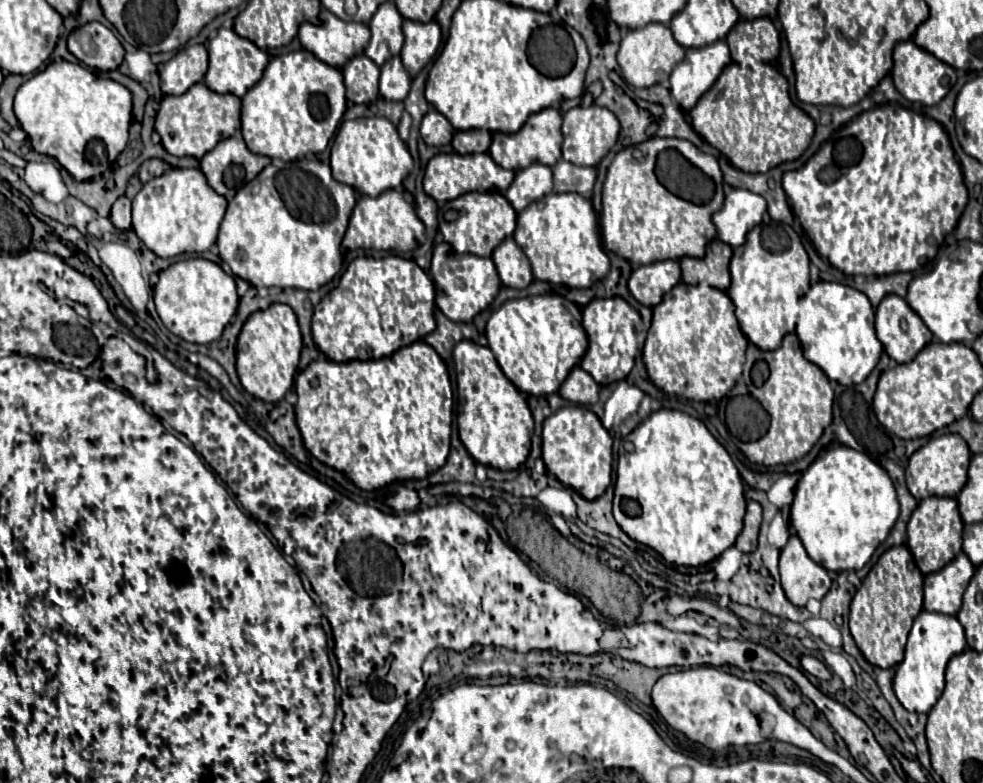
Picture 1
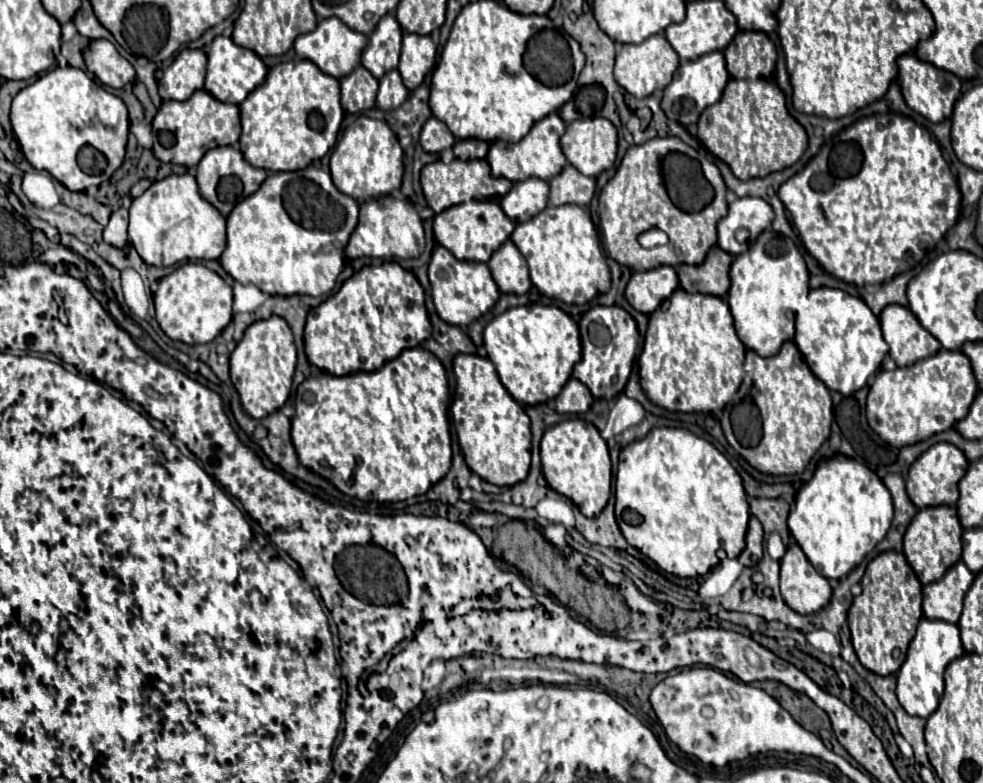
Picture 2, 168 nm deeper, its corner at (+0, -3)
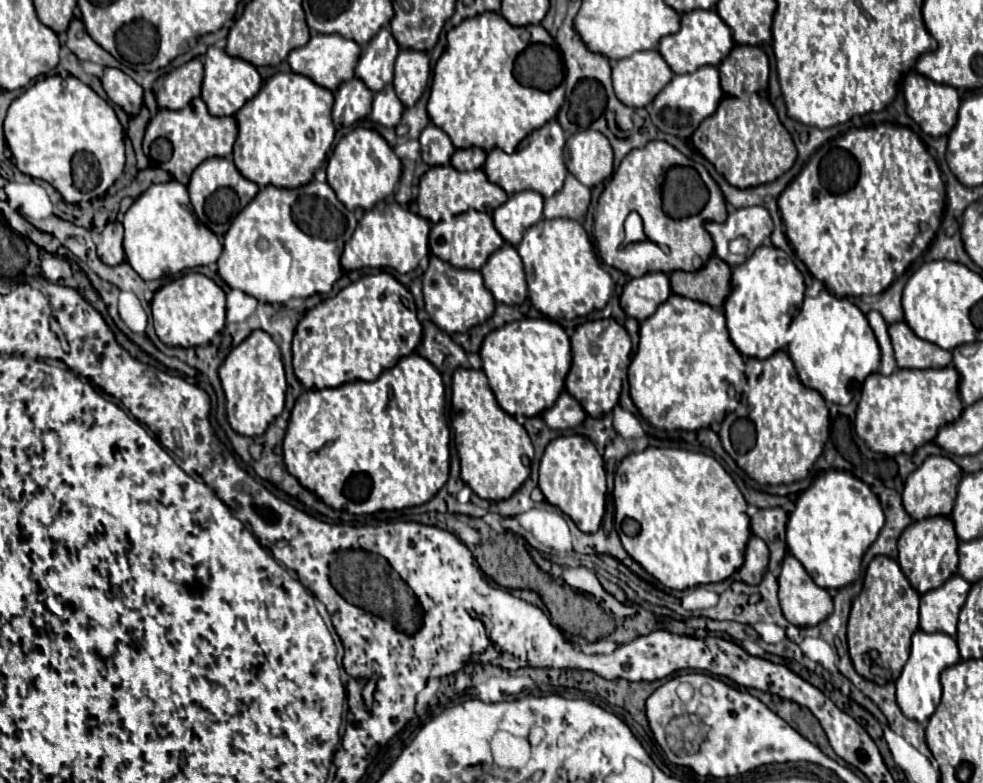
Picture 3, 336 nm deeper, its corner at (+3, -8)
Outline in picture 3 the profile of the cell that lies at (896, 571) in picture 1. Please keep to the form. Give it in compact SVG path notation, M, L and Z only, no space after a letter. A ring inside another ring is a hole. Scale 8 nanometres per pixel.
M887 556L871 560L861 594L853 600L847 622L847 643L851 662L865 680L895 682L909 658L911 636L919 630L919 594L905 578L901 566Z

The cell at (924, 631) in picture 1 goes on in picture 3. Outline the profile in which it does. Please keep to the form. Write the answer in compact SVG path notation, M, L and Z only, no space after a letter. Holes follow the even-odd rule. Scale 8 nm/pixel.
M917 630L913 634L909 660L907 660L901 676L897 678L897 704L899 704L901 712L907 718L925 724L929 720L929 716L935 712L935 708L941 700L942 686L939 682L941 670L945 670L947 666L957 664L959 660L961 660L961 656L959 656L959 648L957 648L955 638L951 638L943 632L927 634L923 630Z

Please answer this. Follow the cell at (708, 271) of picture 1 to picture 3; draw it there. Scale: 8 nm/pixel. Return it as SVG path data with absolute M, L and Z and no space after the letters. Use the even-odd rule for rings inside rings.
M711 256L709 262L697 272L673 272L669 274L673 294L705 302L713 308L721 308L729 294L731 266L721 258Z

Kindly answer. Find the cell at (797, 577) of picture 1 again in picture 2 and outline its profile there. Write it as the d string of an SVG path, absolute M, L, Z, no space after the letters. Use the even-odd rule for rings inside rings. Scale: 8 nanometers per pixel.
M790 543L780 561L779 587L786 605L800 615L820 611L832 597L829 580L812 567L798 543Z

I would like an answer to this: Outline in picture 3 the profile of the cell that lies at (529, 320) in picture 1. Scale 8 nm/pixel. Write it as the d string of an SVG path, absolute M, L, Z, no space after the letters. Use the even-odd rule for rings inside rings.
M523 318L489 332L479 354L489 386L509 416L531 418L549 410L563 392L563 382L571 366L569 336L557 322L545 318Z

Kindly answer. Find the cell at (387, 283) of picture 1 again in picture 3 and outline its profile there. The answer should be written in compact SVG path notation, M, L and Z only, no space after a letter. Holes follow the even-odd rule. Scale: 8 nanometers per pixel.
M387 272L363 276L301 318L293 338L293 370L309 390L335 388L355 380L371 382L379 378L381 370L393 368L399 358L415 352L421 334L411 292Z

